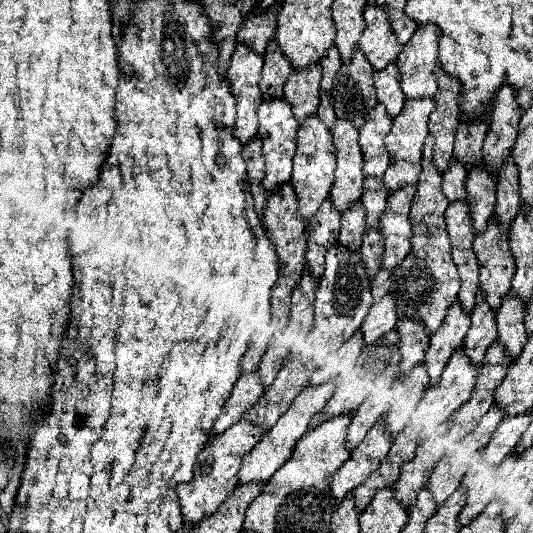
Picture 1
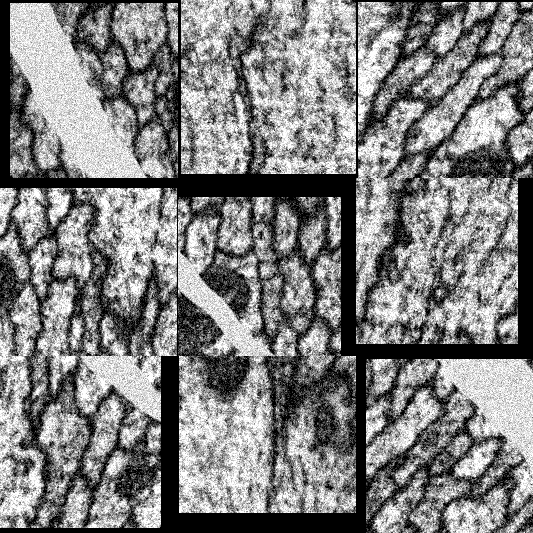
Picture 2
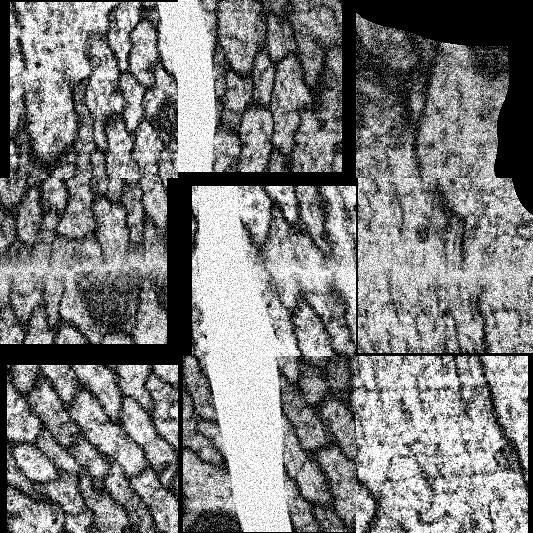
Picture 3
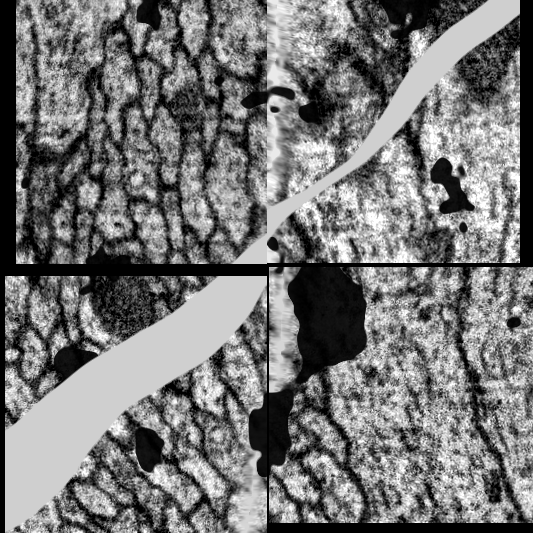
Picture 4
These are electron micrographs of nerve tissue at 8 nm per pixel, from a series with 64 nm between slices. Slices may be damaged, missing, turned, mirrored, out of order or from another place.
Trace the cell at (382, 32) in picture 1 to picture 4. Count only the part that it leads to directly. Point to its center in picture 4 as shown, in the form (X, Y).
(164, 35)

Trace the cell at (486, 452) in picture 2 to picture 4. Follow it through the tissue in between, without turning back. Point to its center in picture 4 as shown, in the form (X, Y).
(97, 504)

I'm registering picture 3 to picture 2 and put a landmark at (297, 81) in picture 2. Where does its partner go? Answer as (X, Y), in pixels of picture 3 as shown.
(408, 238)

